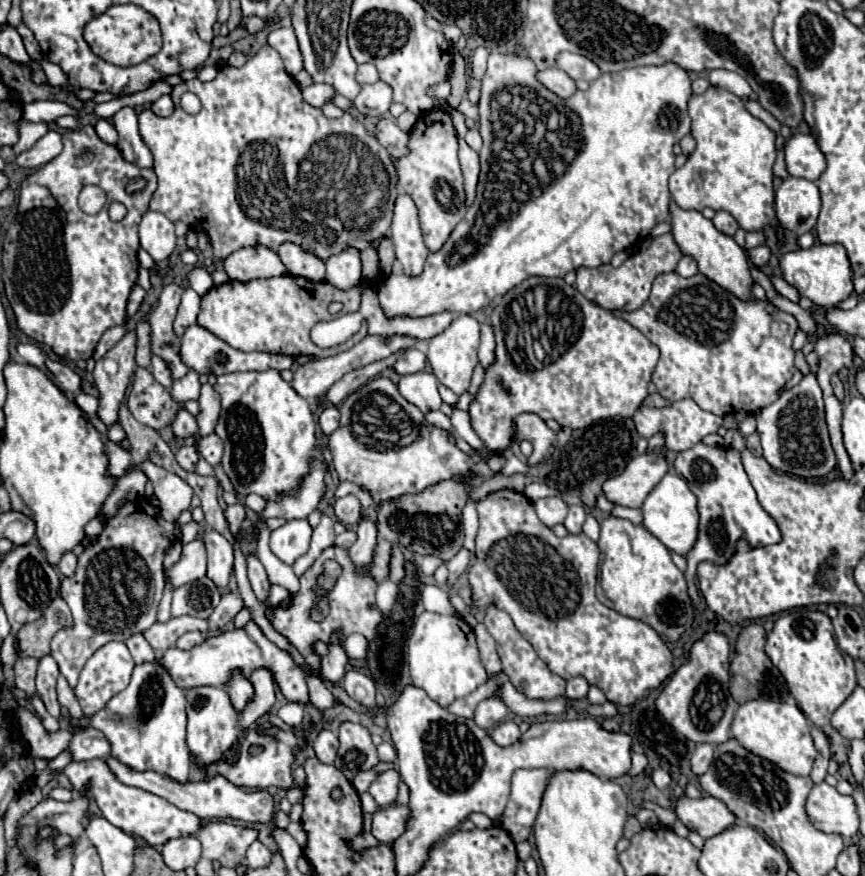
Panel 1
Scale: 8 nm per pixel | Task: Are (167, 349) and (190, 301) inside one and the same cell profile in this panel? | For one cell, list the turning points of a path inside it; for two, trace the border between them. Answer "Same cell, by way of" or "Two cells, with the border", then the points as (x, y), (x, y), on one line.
Two cells, with the border (181, 339), (175, 334), (173, 324), (181, 303), (182, 295), (184, 294), (184, 289)

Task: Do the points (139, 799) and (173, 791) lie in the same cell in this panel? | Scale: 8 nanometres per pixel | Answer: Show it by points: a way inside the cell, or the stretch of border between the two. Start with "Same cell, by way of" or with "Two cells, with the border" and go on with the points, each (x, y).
Two cells, with the border (119, 781), (127, 786), (133, 786), (133, 788), (140, 788), (141, 790), (151, 792), (151, 794), (156, 794), (168, 800), (177, 808), (192, 812)

